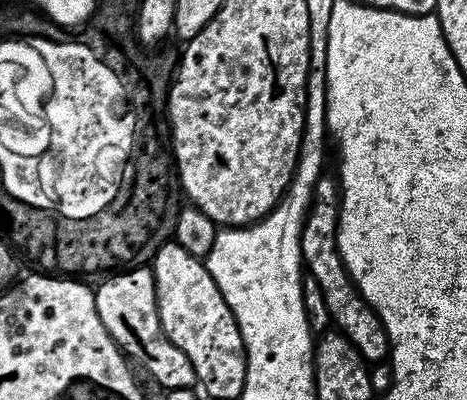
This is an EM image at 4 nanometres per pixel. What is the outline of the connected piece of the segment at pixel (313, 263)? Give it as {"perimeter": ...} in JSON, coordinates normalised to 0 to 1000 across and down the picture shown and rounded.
{"perimeter":[[[692,440],[681,455],[677,495],[679,503],[666,513],[647,563],[642,620],[653,673],[683,710],[694,760],[700,763],[700,775],[707,783],[709,808],[741,838],[743,850],[775,883],[775,893],[784,898],[786,908],[816,908],[820,895],[805,880],[814,875],[814,880],[833,888],[839,873],[835,845],[827,835],[814,790],[784,758],[784,748],[767,728],[767,715],[752,695],[749,683],[743,680],[724,628],[726,458],[713,443]]]}

